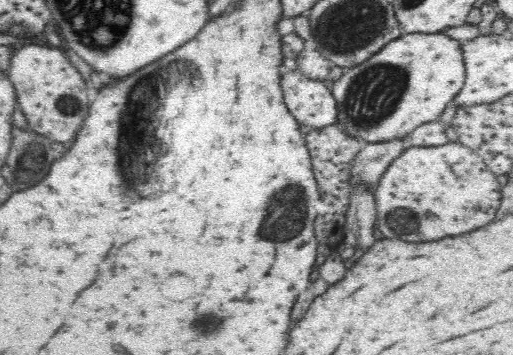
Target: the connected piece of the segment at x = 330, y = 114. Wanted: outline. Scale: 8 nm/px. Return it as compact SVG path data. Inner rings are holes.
M298 69L282 74L284 102L300 123L324 128L337 122L337 102L323 81L304 76Z

